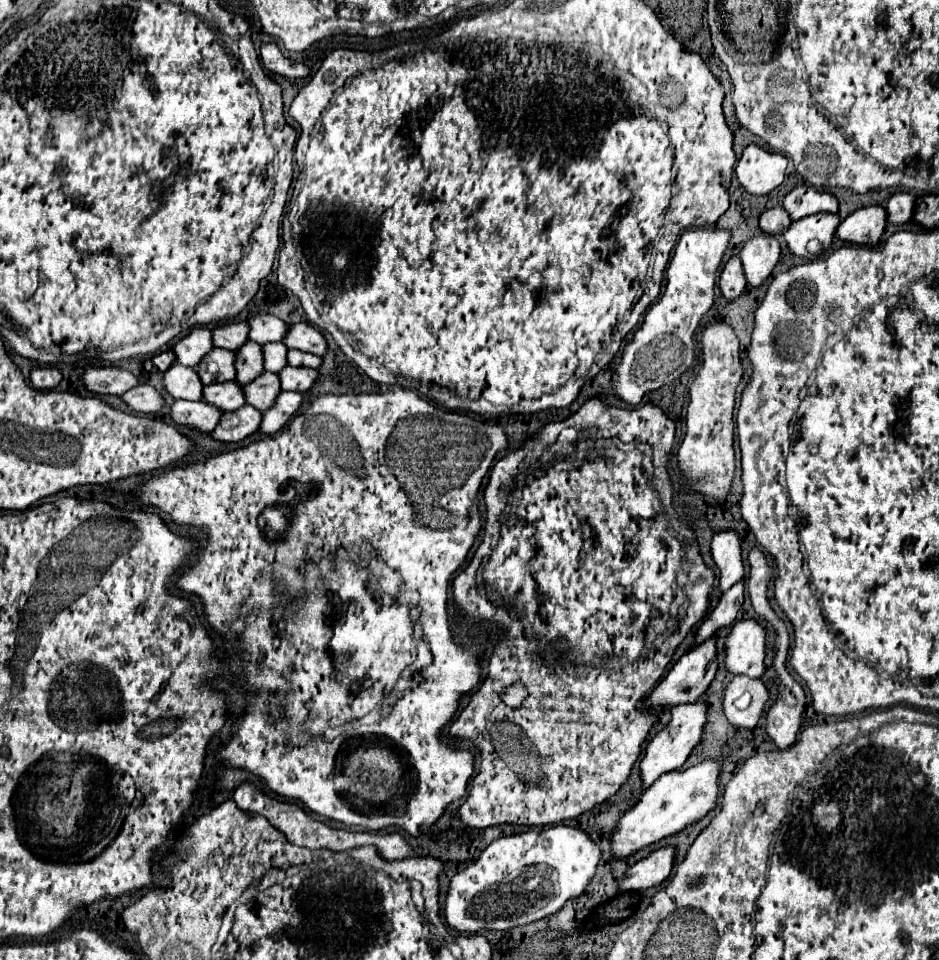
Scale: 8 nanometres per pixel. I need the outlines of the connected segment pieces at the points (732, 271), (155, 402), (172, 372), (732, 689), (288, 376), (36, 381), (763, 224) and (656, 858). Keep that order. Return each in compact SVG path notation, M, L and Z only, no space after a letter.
M734 256L726 262L726 266L720 274L720 290L722 290L722 296L728 302L732 302L744 292L744 288L746 288L746 276L744 276L740 260Z
M140 384L140 386L132 388L132 390L128 390L122 396L122 400L126 400L136 412L142 412L142 414L158 412L164 406L162 394L150 384Z
M180 362L172 364L170 370L164 374L164 386L174 398L184 400L202 400L204 384L198 376L198 372L190 366L184 366Z
M734 676L726 688L724 714L738 728L754 728L764 714L770 690L762 678Z
M286 366L282 372L278 372L282 390L294 390L294 392L306 392L314 386L318 380L318 370L312 368L294 368Z
M52 366L36 368L30 374L30 382L36 390L52 390L60 384L60 380L62 380L62 372L58 368L52 368Z
M782 206L770 208L760 216L760 228L772 236L784 234L790 228L790 224L792 224L792 218L788 216L788 212Z
M674 846L654 850L650 856L642 858L628 870L626 878L620 882L620 888L630 892L630 890L644 890L662 884L672 872L674 856L676 856Z

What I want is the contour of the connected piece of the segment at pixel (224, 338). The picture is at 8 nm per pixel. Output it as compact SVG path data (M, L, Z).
M246 320L218 326L218 328L212 332L214 346L226 348L226 350L238 350L238 348L248 340L248 332L250 332L250 326L248 326Z

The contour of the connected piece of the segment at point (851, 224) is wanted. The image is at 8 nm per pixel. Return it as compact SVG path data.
M866 206L842 220L840 228L836 230L836 236L862 246L878 246L886 230L886 220L888 214L882 206Z

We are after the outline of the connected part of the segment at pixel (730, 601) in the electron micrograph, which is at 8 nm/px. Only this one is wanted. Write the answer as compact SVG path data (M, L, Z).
M744 580L736 582L728 592L722 594L718 606L708 614L708 618L702 622L702 626L696 632L696 640L694 644L704 642L704 638L710 638L714 632L718 632L720 628L728 626L734 622L734 618L738 616L740 608L742 608L742 600L744 600Z

